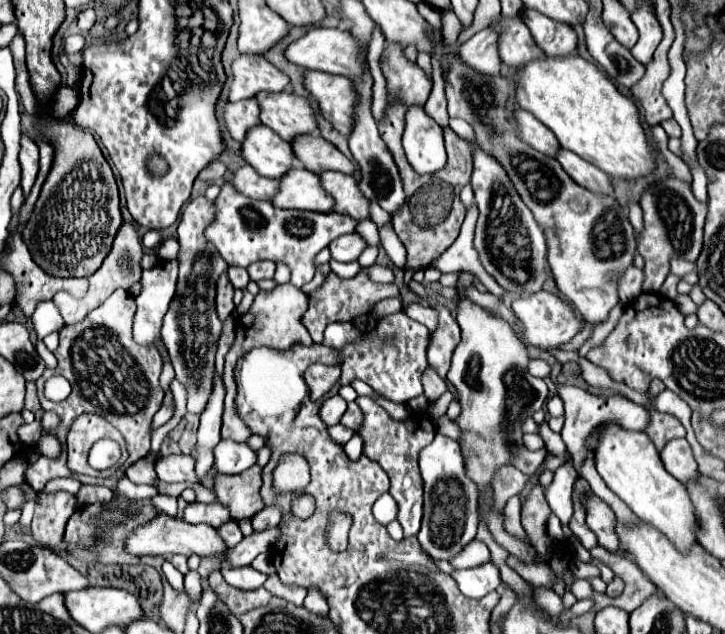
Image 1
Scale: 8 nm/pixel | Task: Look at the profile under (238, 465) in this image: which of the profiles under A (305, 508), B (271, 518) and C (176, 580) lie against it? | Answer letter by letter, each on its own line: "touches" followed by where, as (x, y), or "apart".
A: apart
B: apart
C: apart

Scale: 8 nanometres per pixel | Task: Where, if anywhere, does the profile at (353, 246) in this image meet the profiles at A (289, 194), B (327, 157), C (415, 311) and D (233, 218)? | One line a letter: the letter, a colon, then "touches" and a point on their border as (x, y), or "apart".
A: apart
B: apart
C: apart
D: touches (338, 236)

